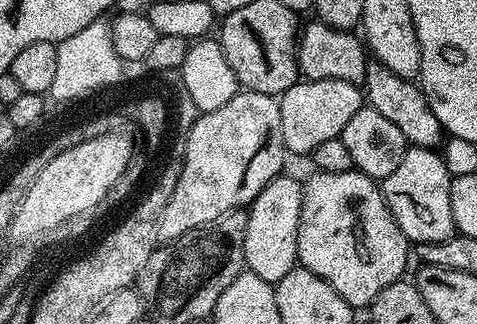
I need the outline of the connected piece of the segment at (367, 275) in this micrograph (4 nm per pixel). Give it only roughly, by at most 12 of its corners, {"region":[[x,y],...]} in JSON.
{"region":[[375,179],[302,187],[298,262],[352,308],[403,277],[411,243]]}

